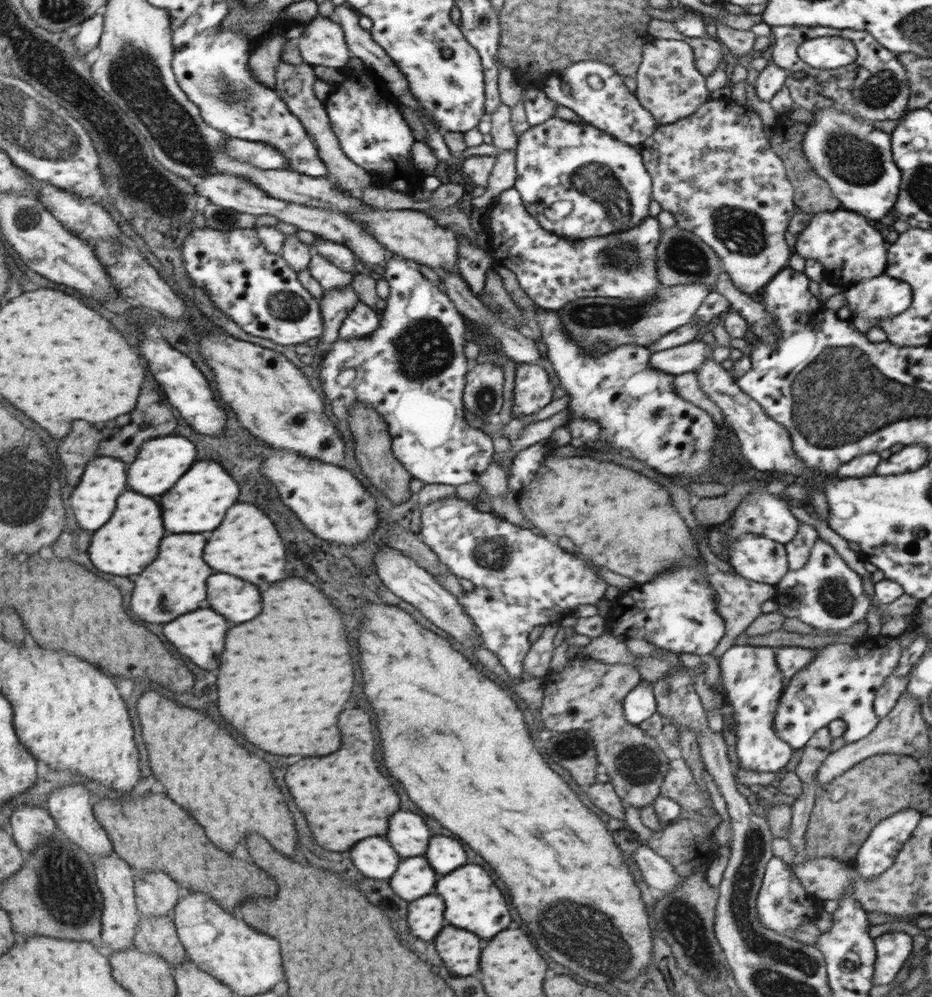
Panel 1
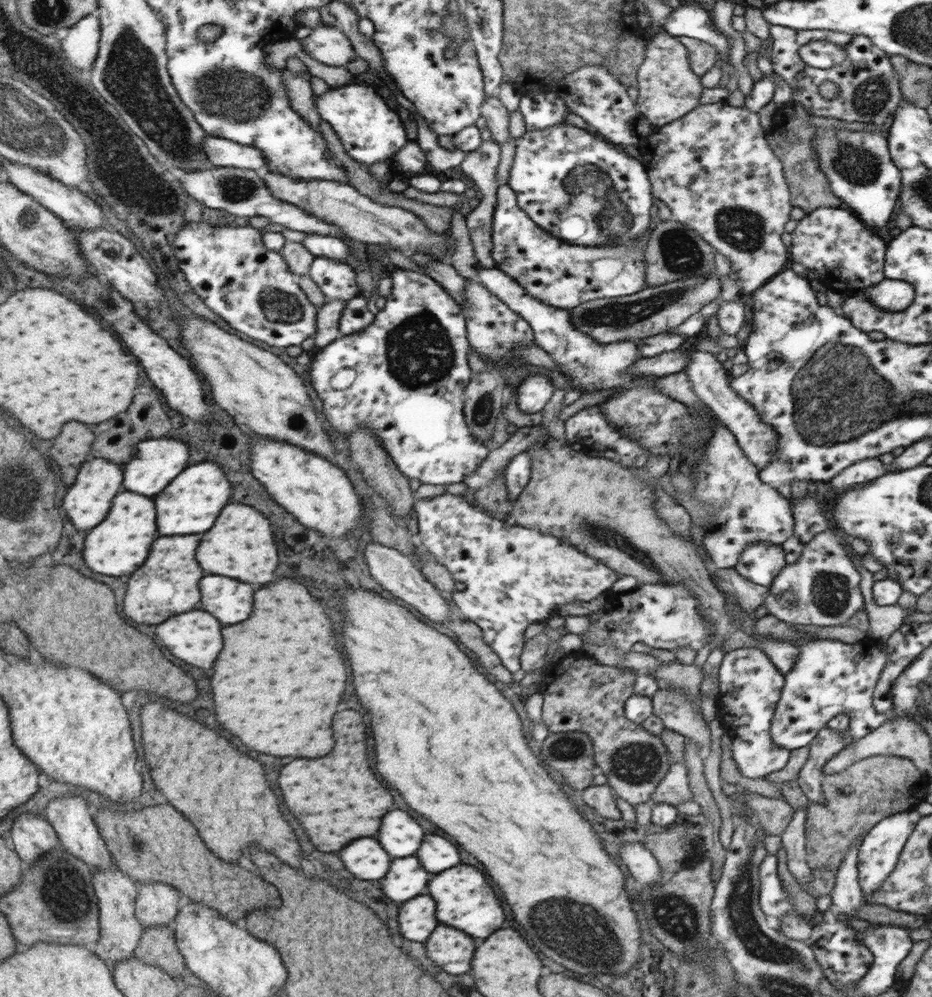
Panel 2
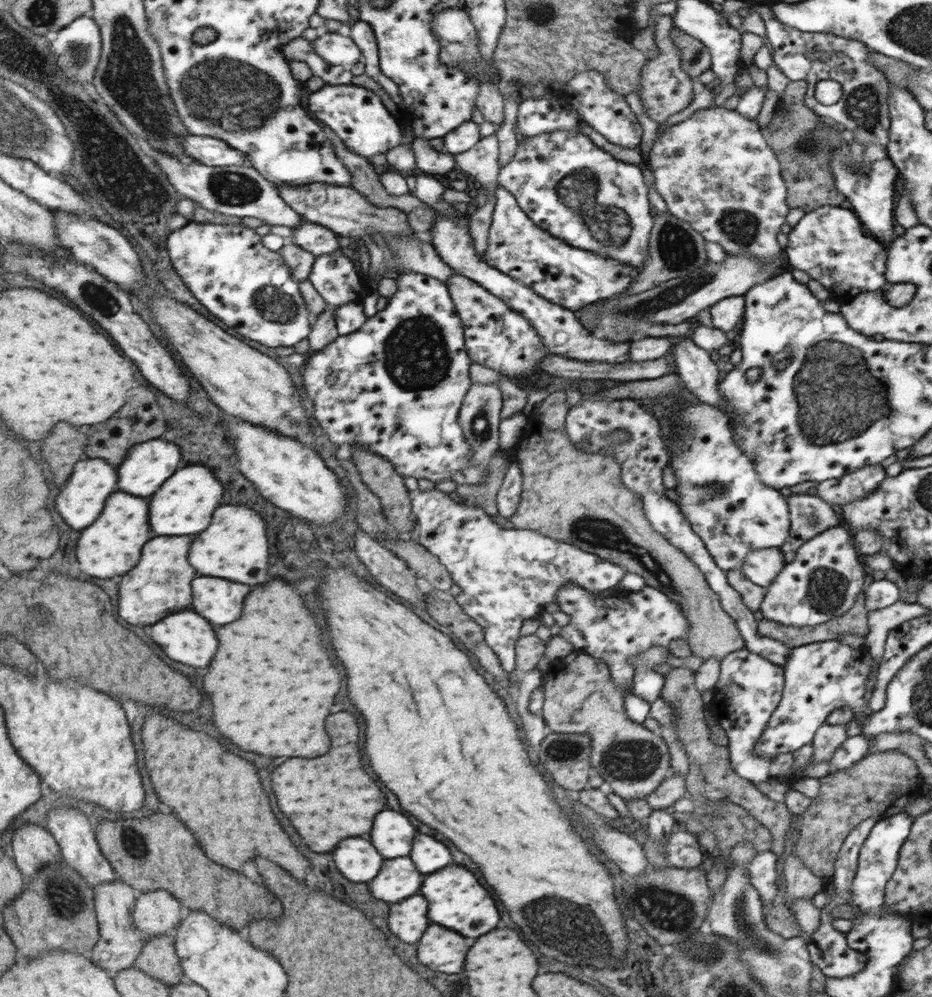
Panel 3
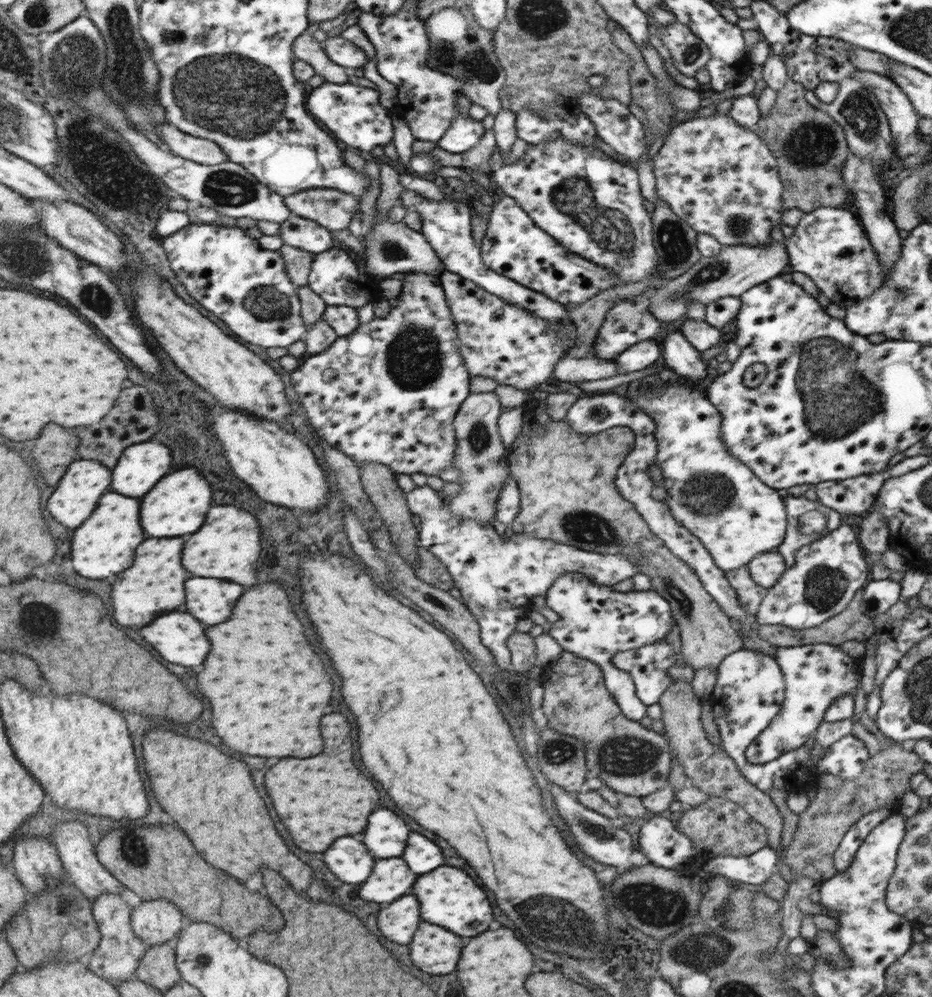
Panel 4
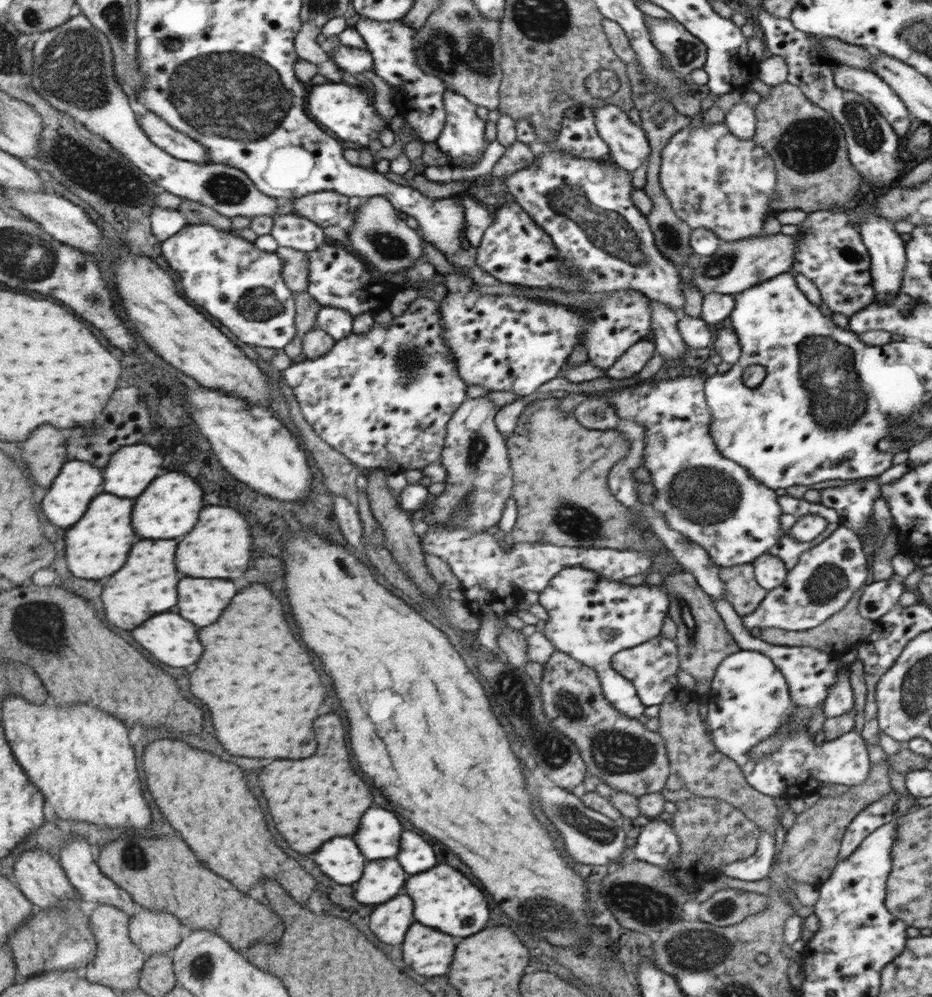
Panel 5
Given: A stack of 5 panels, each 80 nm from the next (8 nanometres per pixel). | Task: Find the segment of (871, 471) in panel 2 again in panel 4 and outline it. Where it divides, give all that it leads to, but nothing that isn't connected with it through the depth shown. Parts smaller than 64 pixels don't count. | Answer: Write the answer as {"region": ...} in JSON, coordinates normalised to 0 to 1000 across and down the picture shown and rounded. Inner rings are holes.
{"region":[[[950,472],[926,475],[902,482],[873,486],[877,503],[907,518],[926,519],[936,510],[941,493],[951,480]]]}

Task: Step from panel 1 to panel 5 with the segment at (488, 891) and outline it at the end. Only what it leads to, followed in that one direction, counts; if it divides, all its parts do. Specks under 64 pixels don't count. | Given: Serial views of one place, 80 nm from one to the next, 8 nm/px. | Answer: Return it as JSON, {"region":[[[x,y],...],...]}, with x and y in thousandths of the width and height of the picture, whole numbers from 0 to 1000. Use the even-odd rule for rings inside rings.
{"region":[[[480,867],[465,869],[465,873],[458,873],[456,877],[439,879],[439,893],[432,897],[439,898],[447,913],[447,925],[454,929],[465,929],[467,933],[477,933],[477,937],[486,939],[503,939],[516,933],[525,921],[523,907],[516,899],[516,895],[490,873],[482,871]]]}

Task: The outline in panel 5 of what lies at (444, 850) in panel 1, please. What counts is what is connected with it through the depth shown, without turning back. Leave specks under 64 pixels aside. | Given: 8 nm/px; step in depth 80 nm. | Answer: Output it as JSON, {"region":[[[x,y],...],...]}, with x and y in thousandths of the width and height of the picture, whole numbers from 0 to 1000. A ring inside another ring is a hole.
{"region":[[[435,835],[435,845],[430,845],[430,857],[426,857],[426,861],[430,861],[430,869],[435,869],[432,872],[437,877],[456,875],[467,869],[462,849],[443,835]]]}

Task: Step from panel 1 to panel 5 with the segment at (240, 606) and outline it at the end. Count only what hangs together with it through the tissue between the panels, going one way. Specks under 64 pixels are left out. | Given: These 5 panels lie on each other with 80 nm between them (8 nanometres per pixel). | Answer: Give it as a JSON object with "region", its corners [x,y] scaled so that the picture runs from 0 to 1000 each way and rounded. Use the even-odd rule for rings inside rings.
{"region":[[[196,580],[192,610],[211,628],[224,628],[235,622],[252,596],[254,588],[241,580]]]}

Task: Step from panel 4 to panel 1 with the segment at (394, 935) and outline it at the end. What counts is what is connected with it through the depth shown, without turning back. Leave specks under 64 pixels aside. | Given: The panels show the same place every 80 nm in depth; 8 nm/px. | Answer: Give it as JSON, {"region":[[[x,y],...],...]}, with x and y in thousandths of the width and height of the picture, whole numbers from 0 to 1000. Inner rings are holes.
{"region":[[[460,897],[448,901],[445,904],[438,904],[435,923],[439,929],[439,937],[447,939],[450,943],[462,943],[467,937],[477,929],[475,925],[475,907],[476,904],[471,898]],[[445,931],[445,935],[443,935]]]}

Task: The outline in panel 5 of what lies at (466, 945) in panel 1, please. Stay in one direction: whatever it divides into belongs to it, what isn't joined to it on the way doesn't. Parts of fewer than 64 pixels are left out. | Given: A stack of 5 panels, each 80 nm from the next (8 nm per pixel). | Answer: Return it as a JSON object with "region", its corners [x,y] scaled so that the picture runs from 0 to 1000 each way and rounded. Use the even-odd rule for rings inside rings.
{"region":[[[443,925],[443,933],[439,933],[439,941],[435,941],[435,949],[430,949],[432,965],[452,979],[473,979],[480,975],[486,951],[495,945],[495,941],[486,941],[473,937],[465,931],[452,929]]]}

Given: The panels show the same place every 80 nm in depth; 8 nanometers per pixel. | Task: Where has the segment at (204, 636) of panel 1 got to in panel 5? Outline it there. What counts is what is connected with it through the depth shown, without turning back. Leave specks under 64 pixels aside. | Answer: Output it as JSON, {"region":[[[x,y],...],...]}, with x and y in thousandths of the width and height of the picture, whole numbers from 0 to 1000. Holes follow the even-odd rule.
{"region":[[[168,616],[168,620],[143,632],[143,640],[173,664],[188,670],[214,664],[218,656],[211,628],[192,616]]]}

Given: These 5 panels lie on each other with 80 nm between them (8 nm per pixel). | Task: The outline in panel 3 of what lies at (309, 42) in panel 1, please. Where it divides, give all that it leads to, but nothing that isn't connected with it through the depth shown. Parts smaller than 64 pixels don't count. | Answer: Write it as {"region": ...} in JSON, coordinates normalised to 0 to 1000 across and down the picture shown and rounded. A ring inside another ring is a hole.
{"region":[[[350,32],[342,38],[335,41],[338,50],[353,64],[359,66],[373,66],[388,60],[384,46],[372,36],[367,36],[361,32]]]}

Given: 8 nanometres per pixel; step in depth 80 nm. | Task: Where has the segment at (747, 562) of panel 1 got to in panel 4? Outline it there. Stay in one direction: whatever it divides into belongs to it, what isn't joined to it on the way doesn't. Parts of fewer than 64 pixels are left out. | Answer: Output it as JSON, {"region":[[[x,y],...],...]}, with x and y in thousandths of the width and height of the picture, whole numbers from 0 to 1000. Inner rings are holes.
{"region":[[[830,552],[812,556],[802,567],[809,584],[823,592],[837,582],[843,571],[841,561]]]}

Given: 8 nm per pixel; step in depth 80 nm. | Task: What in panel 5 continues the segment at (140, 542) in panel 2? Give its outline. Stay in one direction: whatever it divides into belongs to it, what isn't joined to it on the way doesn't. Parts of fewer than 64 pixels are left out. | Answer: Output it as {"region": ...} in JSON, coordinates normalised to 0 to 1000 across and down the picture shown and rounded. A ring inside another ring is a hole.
{"region":[[[123,495],[104,497],[104,504],[95,508],[95,516],[91,516],[83,528],[72,532],[72,566],[78,576],[93,582],[108,582],[121,578],[134,568],[143,546],[151,542],[141,528],[143,508],[143,499],[126,499]]]}

